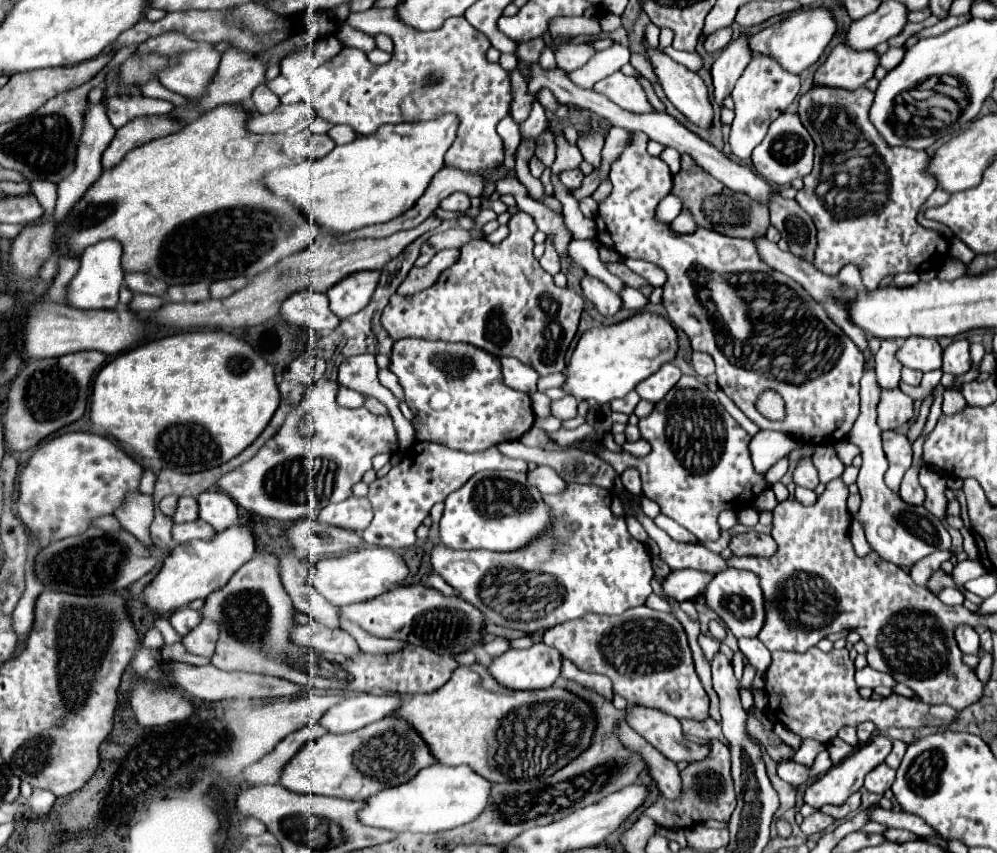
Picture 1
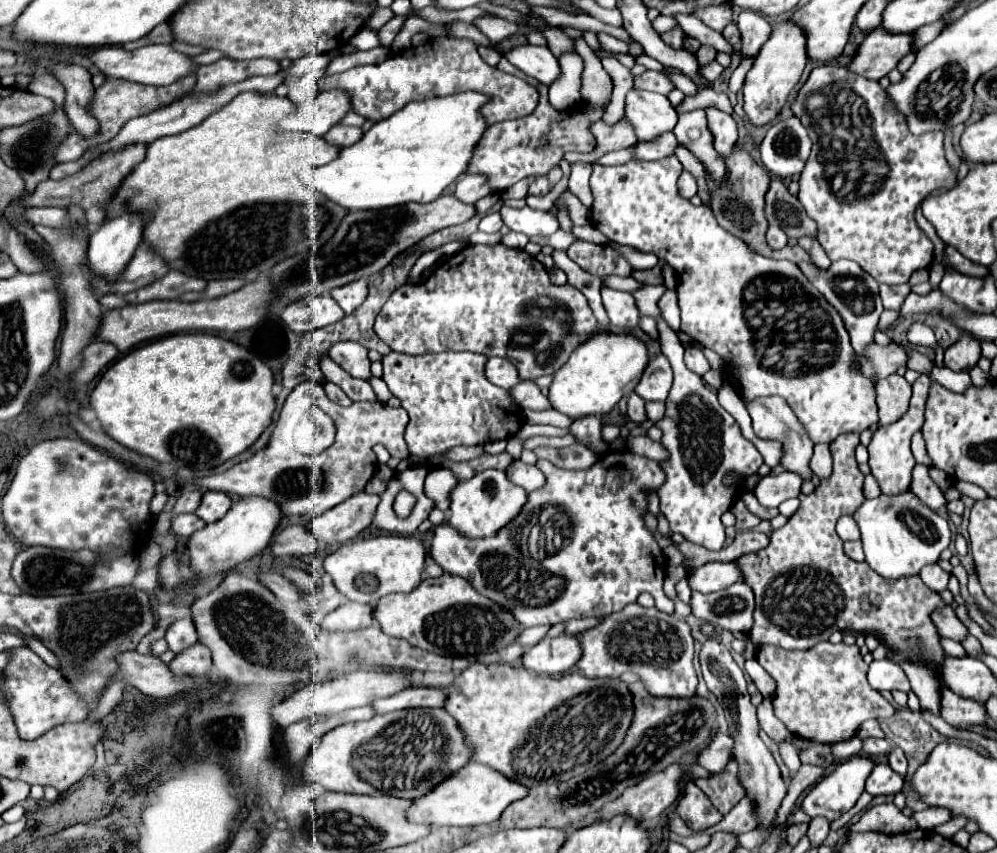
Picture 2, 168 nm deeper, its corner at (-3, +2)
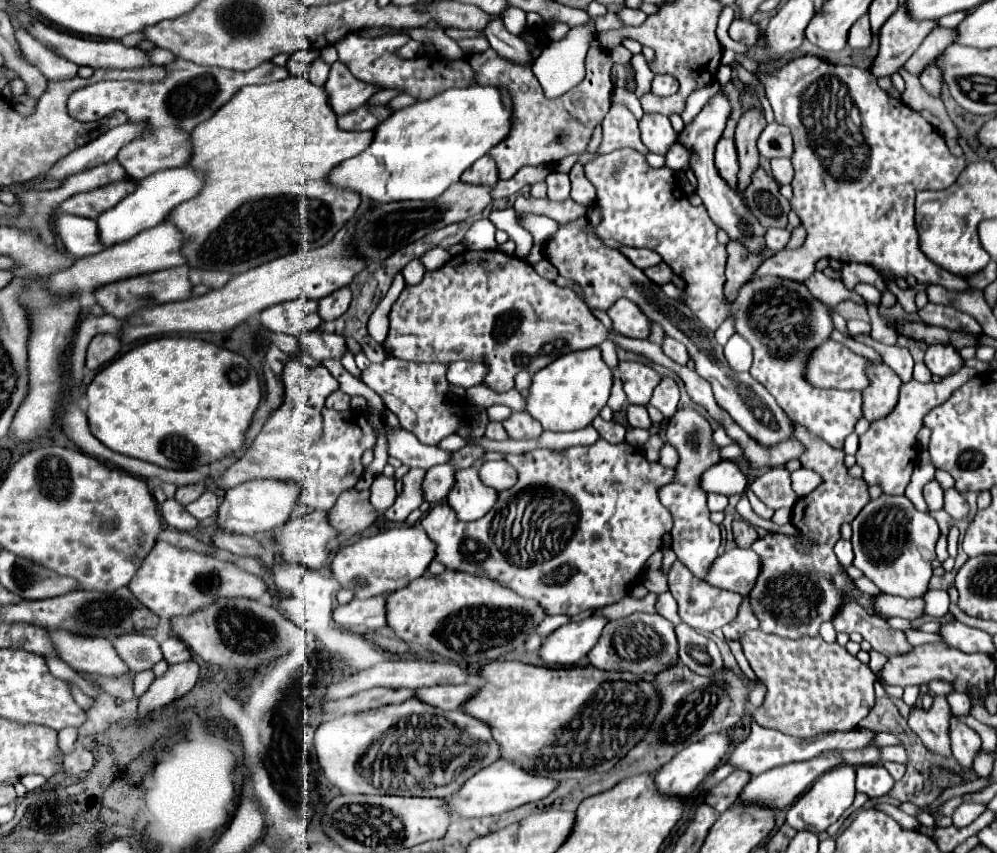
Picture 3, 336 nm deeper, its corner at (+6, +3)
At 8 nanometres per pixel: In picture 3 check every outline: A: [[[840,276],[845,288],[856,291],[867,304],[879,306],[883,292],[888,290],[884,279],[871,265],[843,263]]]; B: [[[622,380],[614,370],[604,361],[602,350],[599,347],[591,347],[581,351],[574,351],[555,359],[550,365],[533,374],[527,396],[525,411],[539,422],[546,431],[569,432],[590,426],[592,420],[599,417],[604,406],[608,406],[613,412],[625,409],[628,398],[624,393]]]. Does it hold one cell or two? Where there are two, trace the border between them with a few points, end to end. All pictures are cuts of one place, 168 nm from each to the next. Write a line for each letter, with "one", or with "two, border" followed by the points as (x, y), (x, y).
A: two, border (852, 289), (860, 282), (865, 282), (871, 283), (882, 293)
B: two, border (615, 374), (611, 378), (612, 383), (605, 402), (606, 404)

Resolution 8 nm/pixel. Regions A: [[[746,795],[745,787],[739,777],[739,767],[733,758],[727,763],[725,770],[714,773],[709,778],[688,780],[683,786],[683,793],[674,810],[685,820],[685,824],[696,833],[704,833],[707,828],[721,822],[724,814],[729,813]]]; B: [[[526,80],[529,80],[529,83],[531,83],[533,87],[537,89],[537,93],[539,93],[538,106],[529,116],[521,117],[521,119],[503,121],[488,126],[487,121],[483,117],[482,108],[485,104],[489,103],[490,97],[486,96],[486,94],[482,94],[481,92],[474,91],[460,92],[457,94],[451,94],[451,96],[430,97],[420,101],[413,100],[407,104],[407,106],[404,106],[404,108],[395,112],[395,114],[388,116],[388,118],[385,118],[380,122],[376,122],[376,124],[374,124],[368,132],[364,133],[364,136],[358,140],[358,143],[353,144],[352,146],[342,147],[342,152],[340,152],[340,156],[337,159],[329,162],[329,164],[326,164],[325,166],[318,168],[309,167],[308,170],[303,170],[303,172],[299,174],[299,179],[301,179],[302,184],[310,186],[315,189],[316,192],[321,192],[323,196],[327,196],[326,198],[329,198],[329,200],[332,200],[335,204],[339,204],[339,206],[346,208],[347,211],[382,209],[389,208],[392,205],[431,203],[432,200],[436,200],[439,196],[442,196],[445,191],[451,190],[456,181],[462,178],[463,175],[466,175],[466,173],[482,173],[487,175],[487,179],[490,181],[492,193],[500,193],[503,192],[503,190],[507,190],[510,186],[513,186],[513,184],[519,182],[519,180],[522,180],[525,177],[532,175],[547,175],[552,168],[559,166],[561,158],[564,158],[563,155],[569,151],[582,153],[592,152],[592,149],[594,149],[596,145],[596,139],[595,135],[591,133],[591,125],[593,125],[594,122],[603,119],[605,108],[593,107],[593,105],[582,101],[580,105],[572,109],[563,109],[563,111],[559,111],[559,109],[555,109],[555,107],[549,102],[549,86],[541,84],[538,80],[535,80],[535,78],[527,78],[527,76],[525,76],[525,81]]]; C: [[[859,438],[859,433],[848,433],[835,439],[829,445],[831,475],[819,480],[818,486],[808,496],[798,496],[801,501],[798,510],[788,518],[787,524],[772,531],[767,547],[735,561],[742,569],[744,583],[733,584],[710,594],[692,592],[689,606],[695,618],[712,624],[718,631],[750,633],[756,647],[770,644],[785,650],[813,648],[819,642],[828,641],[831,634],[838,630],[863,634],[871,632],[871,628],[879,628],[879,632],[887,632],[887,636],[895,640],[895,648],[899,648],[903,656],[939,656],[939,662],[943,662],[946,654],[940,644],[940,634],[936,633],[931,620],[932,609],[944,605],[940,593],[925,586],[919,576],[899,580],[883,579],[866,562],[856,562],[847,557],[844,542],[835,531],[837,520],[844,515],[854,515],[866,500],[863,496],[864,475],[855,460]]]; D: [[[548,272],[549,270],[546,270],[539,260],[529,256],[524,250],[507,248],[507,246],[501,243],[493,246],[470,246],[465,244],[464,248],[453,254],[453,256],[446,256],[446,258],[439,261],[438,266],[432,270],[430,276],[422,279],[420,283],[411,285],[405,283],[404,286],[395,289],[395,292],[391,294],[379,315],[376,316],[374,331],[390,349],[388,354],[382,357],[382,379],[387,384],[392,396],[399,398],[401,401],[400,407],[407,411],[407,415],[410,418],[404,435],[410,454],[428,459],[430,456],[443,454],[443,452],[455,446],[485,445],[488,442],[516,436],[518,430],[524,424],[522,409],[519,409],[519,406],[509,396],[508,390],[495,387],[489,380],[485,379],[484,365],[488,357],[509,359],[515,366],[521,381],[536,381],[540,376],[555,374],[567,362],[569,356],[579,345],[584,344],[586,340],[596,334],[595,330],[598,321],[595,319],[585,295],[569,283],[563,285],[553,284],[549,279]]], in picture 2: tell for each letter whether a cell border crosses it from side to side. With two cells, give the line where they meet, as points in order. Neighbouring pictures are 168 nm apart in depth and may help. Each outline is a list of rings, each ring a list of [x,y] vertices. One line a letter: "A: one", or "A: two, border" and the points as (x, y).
A: two, border (695, 780), (695, 784), (708, 797), (710, 803), (723, 814)
B: two, border (488, 126), (474, 148), (468, 172)
C: two, border (744, 583), (750, 587), (755, 602), (750, 632)
D: two, border (390, 351), (394, 350), (403, 354), (420, 355), (446, 350), (468, 350), (487, 357)

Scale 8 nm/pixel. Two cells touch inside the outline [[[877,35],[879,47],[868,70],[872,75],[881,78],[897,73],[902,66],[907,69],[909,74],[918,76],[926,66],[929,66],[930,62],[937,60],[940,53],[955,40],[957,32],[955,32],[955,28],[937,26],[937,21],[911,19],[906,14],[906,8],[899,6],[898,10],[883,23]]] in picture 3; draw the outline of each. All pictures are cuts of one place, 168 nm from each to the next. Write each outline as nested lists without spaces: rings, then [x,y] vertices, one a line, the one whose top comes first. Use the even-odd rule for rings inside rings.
[[[899,6],[878,30],[879,47],[869,73],[877,78],[897,73],[936,26],[937,21],[911,19],[906,8]]]
[[[936,26],[921,43],[917,51],[908,59],[903,66],[907,69],[909,74],[913,76],[921,74],[930,62],[937,60],[940,53],[950,45],[957,37],[955,28],[944,28]]]

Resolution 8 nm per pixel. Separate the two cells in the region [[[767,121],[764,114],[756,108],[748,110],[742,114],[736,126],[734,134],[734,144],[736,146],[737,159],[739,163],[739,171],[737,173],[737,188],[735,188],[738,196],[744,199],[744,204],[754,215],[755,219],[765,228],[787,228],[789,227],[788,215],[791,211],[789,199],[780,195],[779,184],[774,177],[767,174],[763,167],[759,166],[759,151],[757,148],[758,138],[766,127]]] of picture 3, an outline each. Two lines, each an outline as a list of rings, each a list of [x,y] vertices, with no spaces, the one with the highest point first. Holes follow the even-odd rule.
[[[756,108],[742,114],[736,126],[734,144],[736,146],[739,171],[737,173],[738,196],[743,198],[743,192],[750,186],[752,176],[759,167],[758,138],[766,127],[767,121],[764,114]]]
[[[759,166],[752,176],[750,186],[743,192],[745,206],[762,227],[789,227],[790,202],[778,190],[779,184],[774,177]]]

